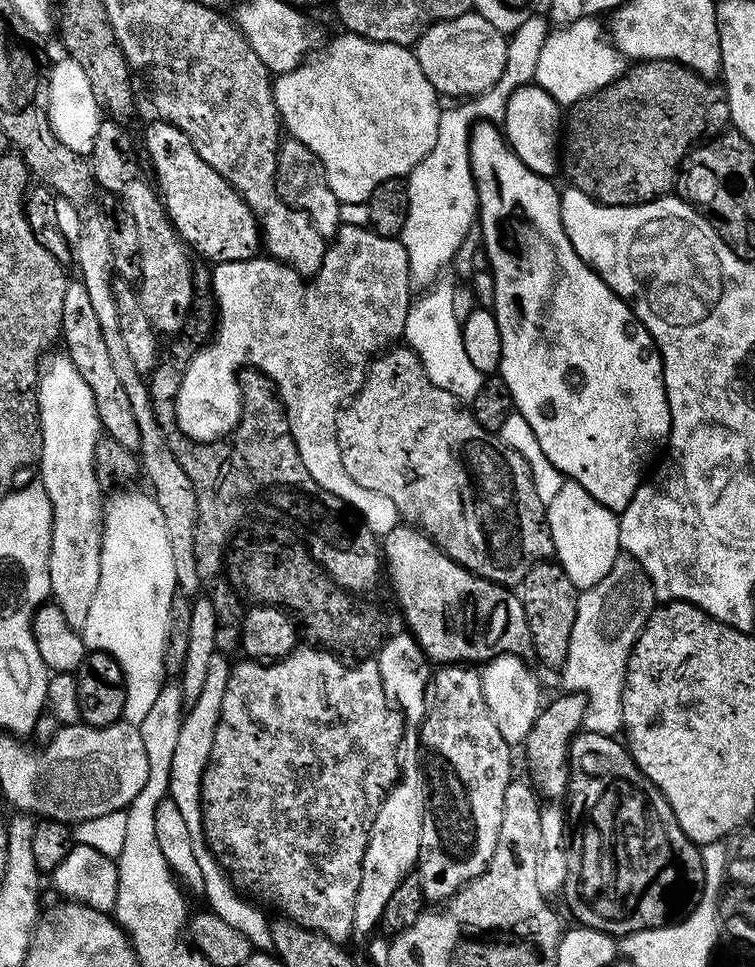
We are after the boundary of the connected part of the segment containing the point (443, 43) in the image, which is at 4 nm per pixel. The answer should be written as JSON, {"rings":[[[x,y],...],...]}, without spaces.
{"rings":[[[473,10],[458,18],[430,25],[416,41],[414,51],[418,66],[422,66],[422,74],[426,74],[430,86],[434,86],[441,97],[475,98],[490,90],[502,78],[508,41],[509,37],[494,30],[486,18]]]}

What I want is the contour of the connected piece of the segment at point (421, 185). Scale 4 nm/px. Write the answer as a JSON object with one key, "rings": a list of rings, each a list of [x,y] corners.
{"rings":[[[464,102],[460,109],[445,107],[441,111],[438,118],[438,138],[434,138],[434,147],[430,150],[430,154],[426,154],[426,158],[422,158],[422,162],[414,171],[408,173],[406,183],[408,185],[408,213],[406,214],[406,226],[400,231],[399,240],[404,243],[404,249],[408,255],[408,274],[413,285],[422,284],[428,286],[432,284],[445,270],[444,267],[451,265],[456,259],[456,251],[462,246],[462,242],[473,231],[474,225],[478,220],[478,209],[476,207],[476,183],[472,177],[472,163],[468,157],[468,139],[472,133],[472,126],[477,119],[478,113],[471,103]]]}

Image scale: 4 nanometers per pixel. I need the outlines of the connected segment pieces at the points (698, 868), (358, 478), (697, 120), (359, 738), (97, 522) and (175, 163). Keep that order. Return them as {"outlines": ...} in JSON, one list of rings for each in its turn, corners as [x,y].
{"outlines":[[[[581,730],[573,737],[568,750],[569,764],[569,784],[567,799],[572,799],[572,805],[567,805],[566,816],[570,821],[570,843],[568,845],[568,869],[566,870],[566,882],[562,889],[562,897],[568,903],[568,908],[572,911],[572,916],[577,925],[594,930],[607,932],[609,936],[623,938],[630,932],[641,932],[647,928],[663,928],[668,916],[668,891],[672,891],[672,896],[680,900],[685,896],[689,902],[695,901],[704,889],[704,863],[700,857],[700,848],[678,826],[678,818],[674,818],[674,810],[670,810],[670,802],[646,778],[640,773],[640,767],[634,762],[634,758],[628,753],[627,747],[623,743],[619,744],[616,736],[607,736],[597,732]]],[[[400,346],[389,347],[373,359],[362,386],[340,409],[336,437],[346,474],[366,490],[386,494],[409,525],[419,528],[466,570],[495,584],[519,585],[535,564],[554,553],[546,506],[534,490],[526,458],[506,446],[499,435],[478,426],[454,394],[433,384],[418,353],[408,346],[396,347]]],[[[646,60],[629,67],[619,80],[607,84],[602,90],[584,96],[581,100],[567,109],[562,120],[562,172],[568,175],[567,183],[571,187],[582,190],[590,199],[601,204],[645,204],[651,200],[659,200],[661,196],[669,195],[676,187],[676,175],[680,173],[680,163],[688,157],[688,153],[696,147],[698,142],[707,141],[713,136],[719,136],[729,127],[728,98],[725,89],[709,77],[701,76],[693,68],[679,64],[676,60]]],[[[297,646],[275,662],[264,663],[256,658],[244,658],[241,664],[236,662],[231,665],[213,748],[201,778],[201,820],[204,823],[206,847],[220,861],[238,893],[252,898],[257,896],[256,900],[260,902],[269,900],[280,911],[277,913],[281,917],[322,934],[335,944],[343,945],[344,939],[354,932],[354,898],[358,898],[358,882],[362,882],[362,862],[374,818],[401,774],[402,760],[396,757],[396,751],[404,736],[404,720],[383,693],[382,678],[379,677],[379,666],[375,659],[364,658],[353,663],[356,664],[353,668],[347,668],[344,665],[347,663],[341,657],[325,652],[319,646],[307,647]]],[[[60,353],[41,363],[34,390],[40,420],[38,477],[51,504],[49,527],[49,595],[62,610],[62,618],[72,628],[83,629],[98,588],[102,527],[102,486],[96,481],[94,446],[102,429],[96,417],[96,403],[86,382],[66,354]]],[[[159,118],[153,121],[144,128],[142,152],[148,155],[156,171],[154,184],[159,199],[164,199],[163,211],[172,219],[181,240],[195,255],[197,252],[216,264],[253,259],[261,251],[262,237],[256,216],[248,209],[248,204],[220,174],[202,162],[178,126]]]]}

